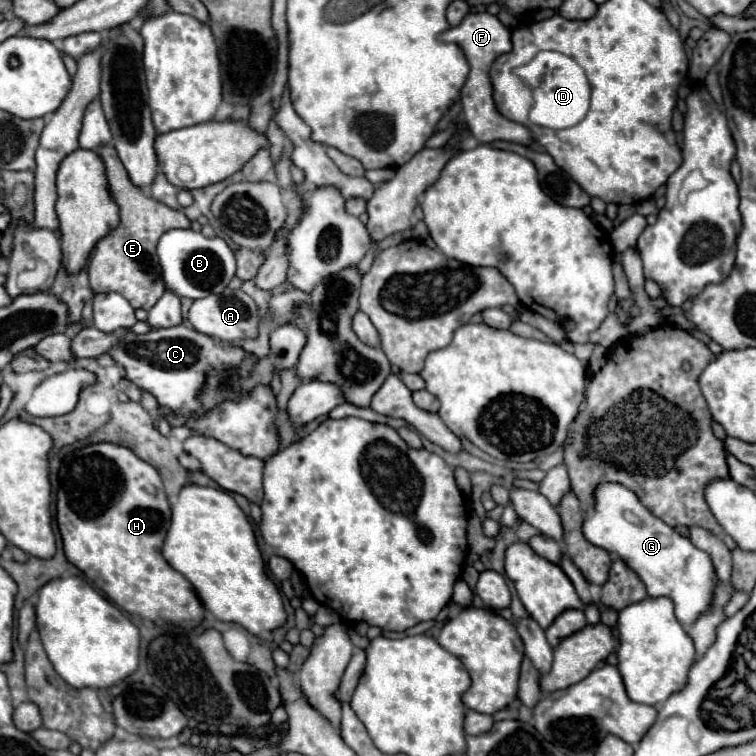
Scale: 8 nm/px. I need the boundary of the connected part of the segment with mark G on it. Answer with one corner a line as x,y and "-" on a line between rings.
599,483
593,493
595,509
583,519
583,535
589,543
619,555
625,565
639,575
649,597
669,597
675,603
677,619
683,625
693,623
709,609
713,597
713,563
707,553
697,549
687,537
655,517
621,483

